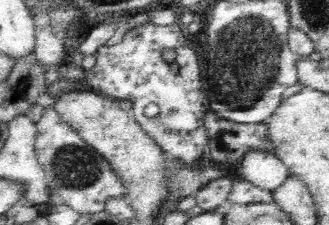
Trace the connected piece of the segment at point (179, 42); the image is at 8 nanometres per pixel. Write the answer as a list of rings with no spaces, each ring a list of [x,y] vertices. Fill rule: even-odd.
[[[146,22],[142,26],[126,31],[120,43],[112,46],[103,45],[96,51],[96,64],[86,72],[84,79],[84,88],[94,90],[98,95],[110,97],[114,100],[132,100],[132,114],[134,119],[142,127],[150,138],[156,140],[156,144],[161,146],[161,149],[172,156],[182,160],[186,164],[194,164],[200,160],[200,157],[205,152],[206,142],[208,142],[207,131],[204,130],[204,93],[202,93],[202,78],[200,77],[200,65],[203,63],[203,58],[196,54],[196,50],[192,46],[188,46],[191,38],[188,36],[184,28],[179,24],[168,26],[156,26]],[[166,50],[174,50],[176,59],[169,64],[162,58]],[[148,104],[158,104],[160,108],[157,115],[148,117],[144,115],[144,108]]]

